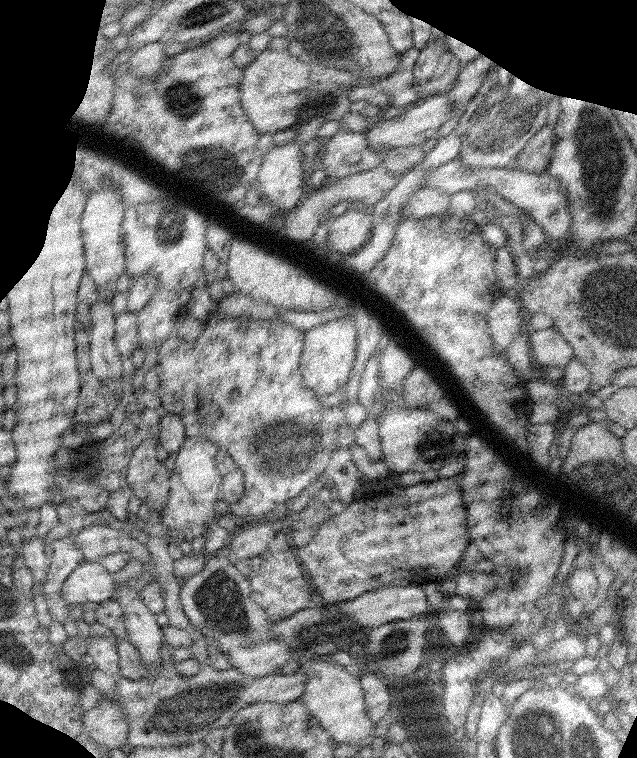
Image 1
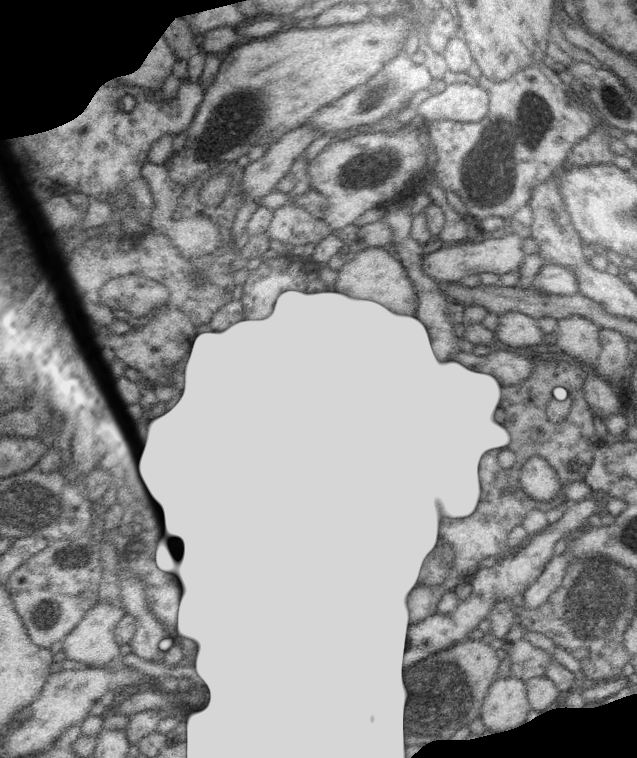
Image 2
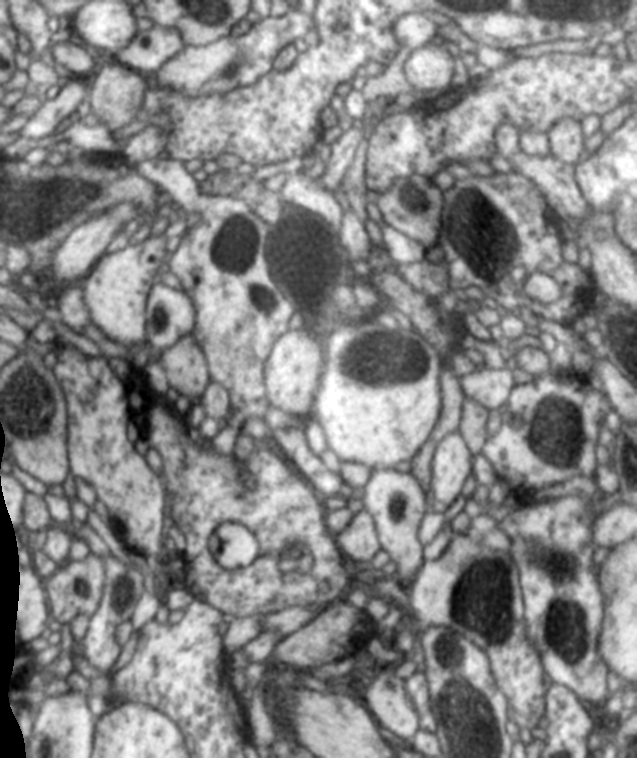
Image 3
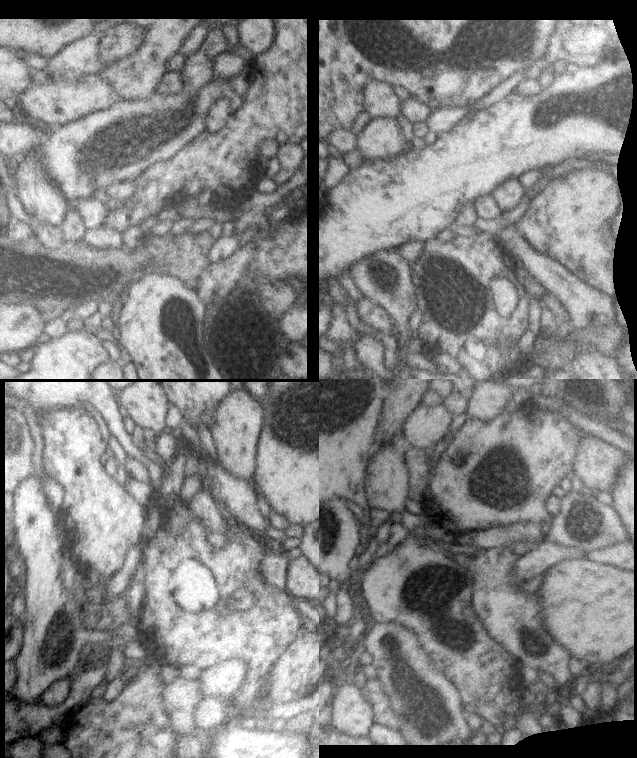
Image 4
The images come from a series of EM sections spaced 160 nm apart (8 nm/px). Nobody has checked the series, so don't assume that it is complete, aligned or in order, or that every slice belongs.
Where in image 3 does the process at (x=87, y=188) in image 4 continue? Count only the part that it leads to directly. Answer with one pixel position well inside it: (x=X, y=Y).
(x=229, y=64)

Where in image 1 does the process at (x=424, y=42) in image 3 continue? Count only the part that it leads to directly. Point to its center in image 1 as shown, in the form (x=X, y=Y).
(x=101, y=651)

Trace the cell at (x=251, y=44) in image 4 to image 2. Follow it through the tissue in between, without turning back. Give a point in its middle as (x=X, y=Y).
(x=10, y=457)

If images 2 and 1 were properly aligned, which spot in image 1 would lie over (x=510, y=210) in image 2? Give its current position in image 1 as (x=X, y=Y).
(x=250, y=165)

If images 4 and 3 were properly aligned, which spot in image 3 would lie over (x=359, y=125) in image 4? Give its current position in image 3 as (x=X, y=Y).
(x=403, y=61)

